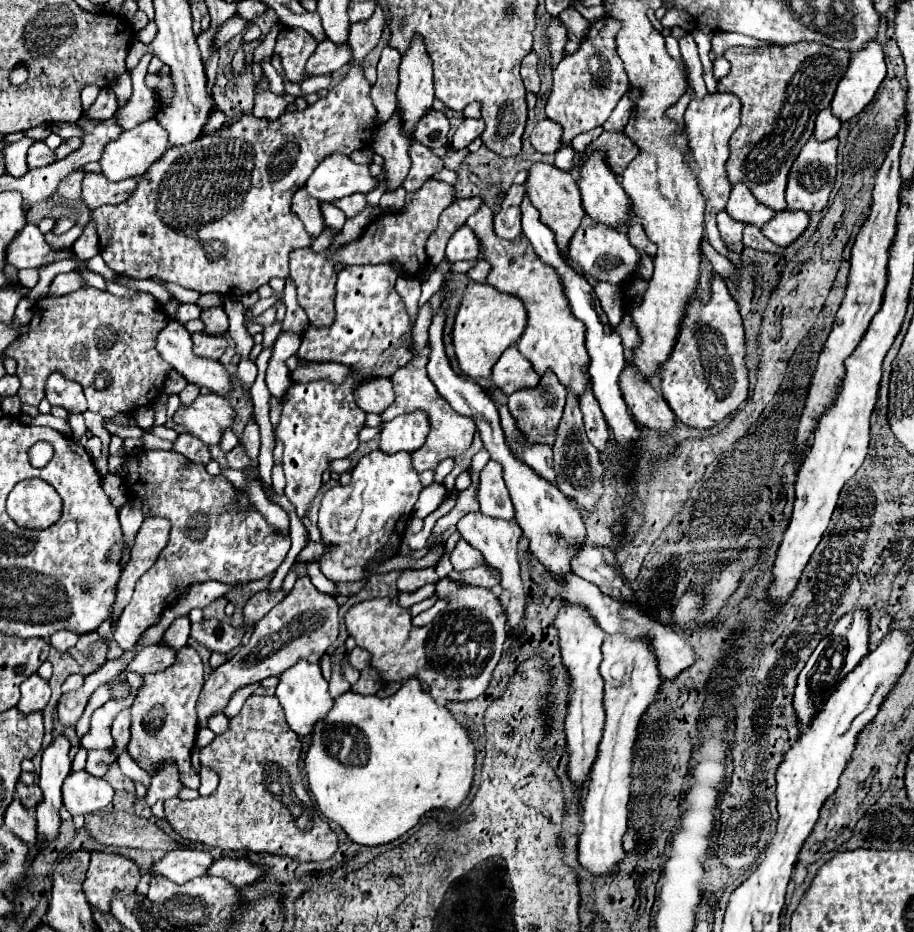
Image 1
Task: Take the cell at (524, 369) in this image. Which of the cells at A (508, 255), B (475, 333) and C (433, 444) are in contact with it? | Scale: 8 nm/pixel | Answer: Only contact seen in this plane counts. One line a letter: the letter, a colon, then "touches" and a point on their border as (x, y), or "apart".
A: touches (528, 360)
B: touches (499, 357)
C: apart

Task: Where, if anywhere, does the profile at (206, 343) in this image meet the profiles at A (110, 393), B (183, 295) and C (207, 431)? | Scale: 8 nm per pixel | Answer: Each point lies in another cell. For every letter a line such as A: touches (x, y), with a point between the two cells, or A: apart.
A: apart
B: apart
C: apart

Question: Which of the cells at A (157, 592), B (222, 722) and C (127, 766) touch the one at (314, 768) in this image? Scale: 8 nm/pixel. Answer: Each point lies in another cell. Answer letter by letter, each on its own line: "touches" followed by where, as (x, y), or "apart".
A: apart
B: apart
C: apart

